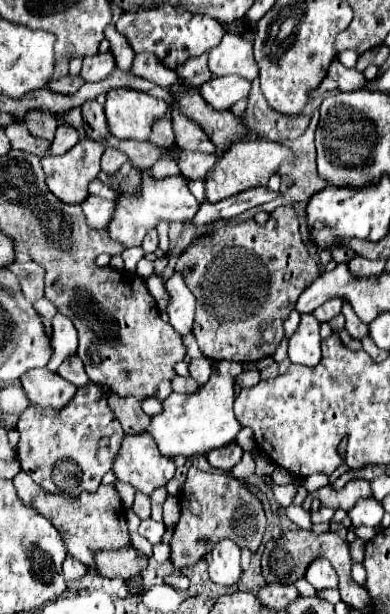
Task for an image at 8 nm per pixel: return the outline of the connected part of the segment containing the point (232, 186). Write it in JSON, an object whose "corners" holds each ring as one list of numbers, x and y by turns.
{"corners":[[248,140,248,142,232,144,232,148,226,154,222,154,222,158,214,164,208,178,204,180,206,182,206,196,210,202,218,202,218,200,226,200,234,194,240,194,244,190,266,186,270,176,274,172,278,172,280,166,286,162,290,162,290,164,294,162,294,152,280,142]]}

